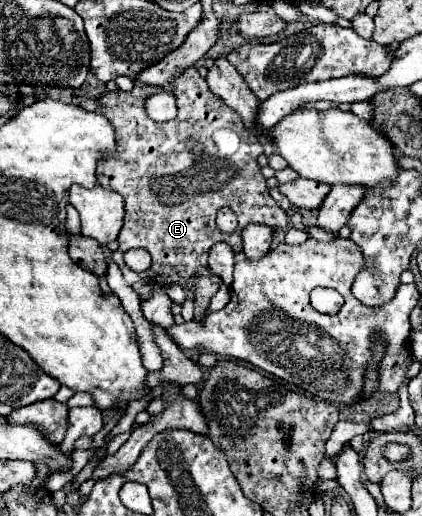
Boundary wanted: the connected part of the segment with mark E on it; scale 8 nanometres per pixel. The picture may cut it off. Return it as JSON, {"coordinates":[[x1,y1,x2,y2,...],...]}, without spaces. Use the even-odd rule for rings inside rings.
{"coordinates":[[186,68,174,82,168,82,166,86,156,86,136,80,130,92,120,92,120,90,104,92,102,96,96,96,96,102,100,104,96,112,106,116,116,130,116,152,98,162,96,178,100,186,120,192,126,200,126,216,124,216,124,226,118,234,118,244,120,244,118,248,120,252,128,248,148,250,152,256,152,268,142,274,136,274,130,268,126,268,122,254,114,252,112,260,120,266,130,286,138,280,150,280,160,286,180,284,182,288,186,288,186,282,194,280,194,318,196,322,202,322,208,312,208,304,212,296,220,288,220,276,216,276,208,266,208,250,216,242,226,242,234,250,234,254,242,252,240,232,250,222,266,224,278,230,288,228,288,216,268,194,266,178,262,176,260,166,256,162,256,158,264,152,264,148,258,142,256,132,246,128,242,118,230,106,226,106,216,94,208,90,206,80,198,74,196,68],[156,92,172,92,176,96,178,116,174,120,160,124,148,118,144,100],[224,206,228,206,238,216,238,228,232,234,222,232,214,222,216,212]]}

